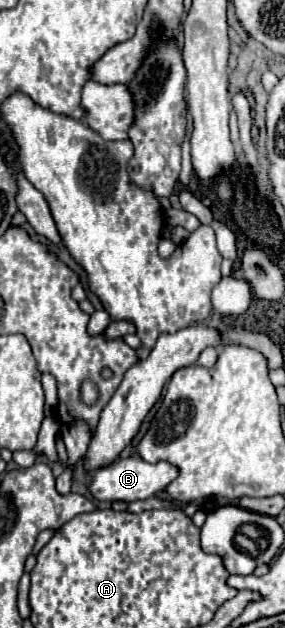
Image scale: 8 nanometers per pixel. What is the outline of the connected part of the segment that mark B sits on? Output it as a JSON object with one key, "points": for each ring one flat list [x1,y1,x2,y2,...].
{"points":[[129,456,129,458,117,458,111,464,105,464,101,468,97,468,93,472,91,484,89,484,89,492,95,500,101,502,133,502,133,500,147,500,151,496,155,496,157,492,161,492,169,482,173,482,177,476,175,466,167,464,167,462,157,462,157,464,149,464,143,462,141,458]]}

